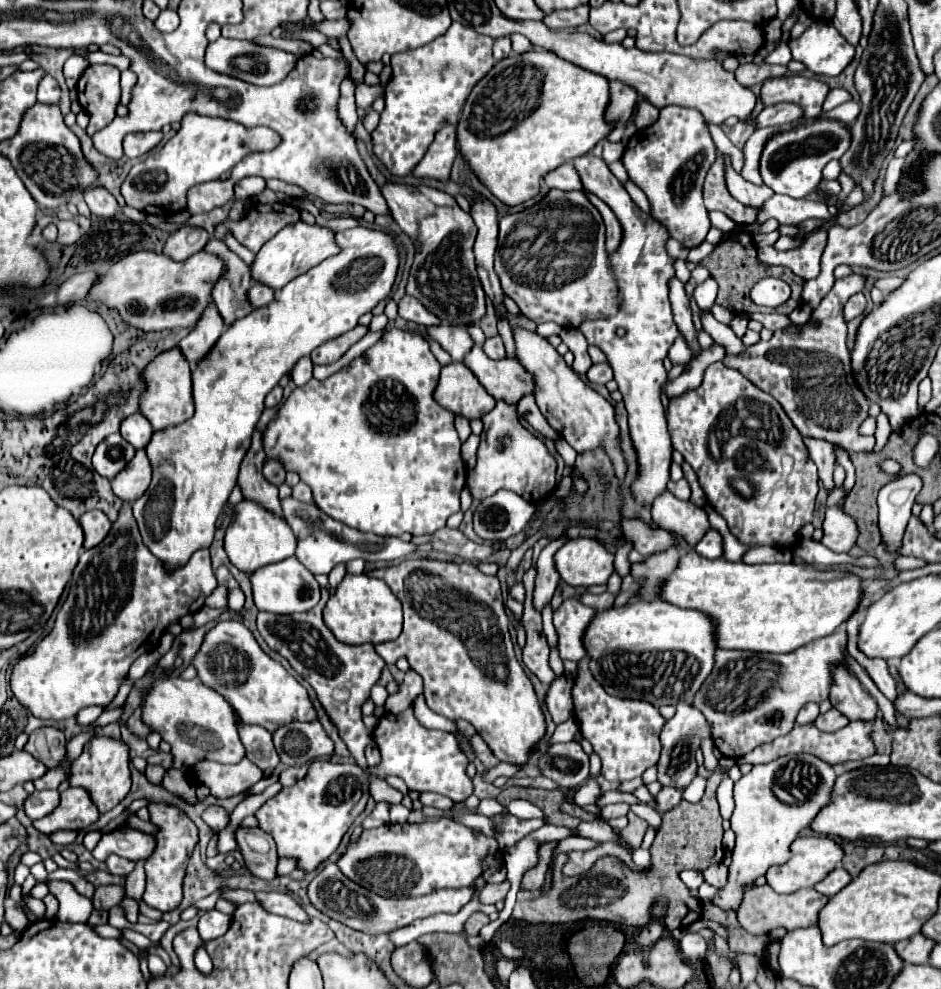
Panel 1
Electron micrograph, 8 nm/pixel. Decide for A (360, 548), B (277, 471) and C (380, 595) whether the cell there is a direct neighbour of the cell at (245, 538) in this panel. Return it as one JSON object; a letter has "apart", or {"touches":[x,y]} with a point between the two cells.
{"A":{"touches":[291,531]},"B":"apart","C":"apart"}

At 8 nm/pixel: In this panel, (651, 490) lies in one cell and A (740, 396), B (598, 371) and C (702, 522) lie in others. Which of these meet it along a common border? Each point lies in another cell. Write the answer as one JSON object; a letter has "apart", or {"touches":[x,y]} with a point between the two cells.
{"A":{"touches":[668,431]},"B":{"touches":[611,368]},"C":{"touches":[656,497]}}

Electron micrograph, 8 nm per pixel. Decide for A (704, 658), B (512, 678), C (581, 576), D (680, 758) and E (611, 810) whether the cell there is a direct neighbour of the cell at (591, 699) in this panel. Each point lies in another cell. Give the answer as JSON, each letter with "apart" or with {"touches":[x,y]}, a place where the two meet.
{"A":{"touches":[610,693]},"B":"apart","C":"apart","D":{"touches":[660,742]},"E":"apart"}

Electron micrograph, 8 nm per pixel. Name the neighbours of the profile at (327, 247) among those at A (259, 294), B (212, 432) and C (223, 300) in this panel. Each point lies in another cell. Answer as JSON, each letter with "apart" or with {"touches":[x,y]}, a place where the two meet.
{"A":{"touches":[265,285]},"B":{"touches":[315,265]},"C":{"touches":[250,274]}}

